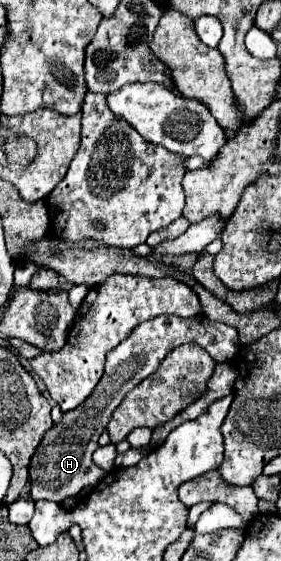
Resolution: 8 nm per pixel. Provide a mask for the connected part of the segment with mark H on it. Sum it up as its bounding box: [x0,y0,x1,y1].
[30,314,240,502]

